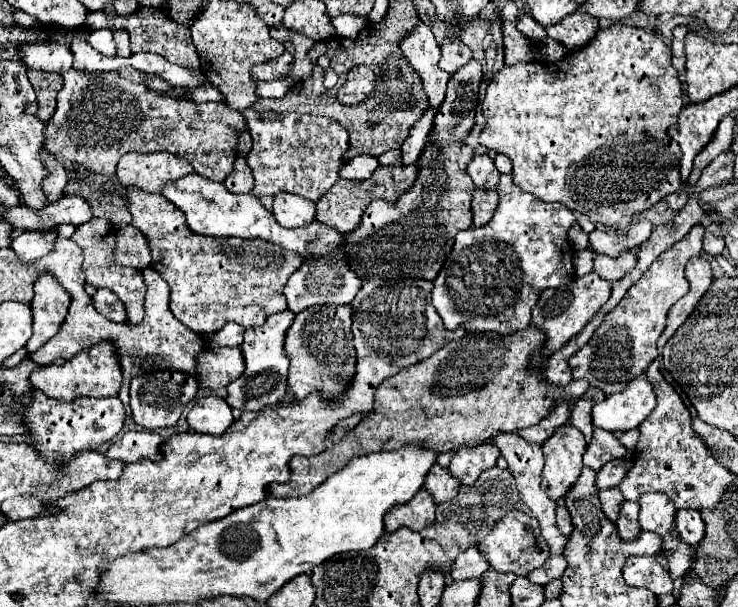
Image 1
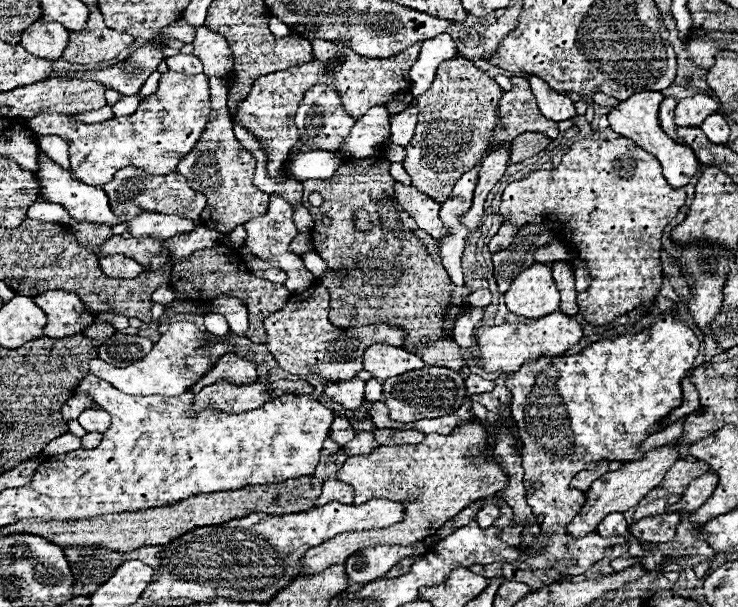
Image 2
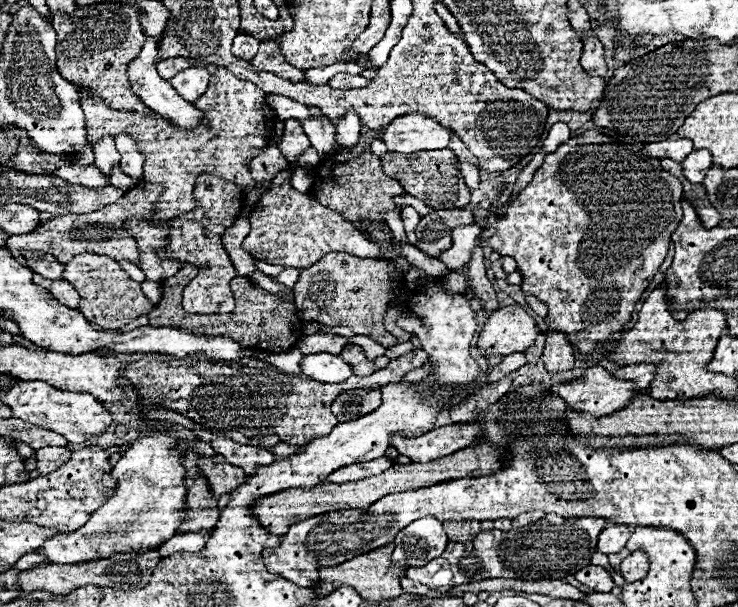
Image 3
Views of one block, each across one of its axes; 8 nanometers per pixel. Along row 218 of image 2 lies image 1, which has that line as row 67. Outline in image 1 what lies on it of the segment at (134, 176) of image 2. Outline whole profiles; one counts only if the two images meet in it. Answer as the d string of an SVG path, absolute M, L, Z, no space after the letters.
M140 8L136 14L130 16L116 16L112 22L108 22L104 12L90 12L86 16L86 26L92 30L98 28L106 28L112 26L114 30L118 28L126 28L130 34L130 42L132 42L132 52L156 52L160 56L164 56L166 60L170 60L172 64L182 64L188 68L200 68L200 60L198 60L198 52L190 40L190 30L188 28L178 28L174 24L174 20L168 20L168 16L164 12L150 12L150 8Z

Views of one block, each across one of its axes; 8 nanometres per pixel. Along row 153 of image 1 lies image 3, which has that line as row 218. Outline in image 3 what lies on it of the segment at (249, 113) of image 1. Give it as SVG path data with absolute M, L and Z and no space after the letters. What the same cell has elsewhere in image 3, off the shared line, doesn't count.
M270 144L270 146L266 146L264 152L260 152L250 162L251 176L253 180L256 180L256 184L264 184L272 176L274 176L274 180L272 180L272 188L260 198L260 200L264 200L264 210L254 210L250 214L252 230L242 240L242 246L248 254L252 254L254 258L258 258L266 264L278 264L278 266L290 266L290 268L312 266L324 254L338 252L338 250L346 250L346 252L358 254L362 258L382 258L380 246L374 242L368 242L364 238L364 234L360 234L354 228L352 222L346 222L346 218L342 218L336 210L330 210L330 208L318 204L314 198L310 198L310 194L296 192L290 186L288 178L290 178L292 168L314 168L316 162L320 162L320 160L322 158L316 154L316 150L308 148L306 154L296 158L296 162L292 162L288 166L288 162L286 162L286 158L282 158L280 150L274 144Z

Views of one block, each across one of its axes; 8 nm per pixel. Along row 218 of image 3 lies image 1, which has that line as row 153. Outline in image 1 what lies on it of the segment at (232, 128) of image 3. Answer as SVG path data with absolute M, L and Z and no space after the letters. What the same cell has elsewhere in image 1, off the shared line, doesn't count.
M130 152L122 156L116 164L116 176L122 186L134 186L144 192L158 192L166 180L178 180L178 176L192 174L194 170L186 160L170 156L168 152L154 154L136 154Z

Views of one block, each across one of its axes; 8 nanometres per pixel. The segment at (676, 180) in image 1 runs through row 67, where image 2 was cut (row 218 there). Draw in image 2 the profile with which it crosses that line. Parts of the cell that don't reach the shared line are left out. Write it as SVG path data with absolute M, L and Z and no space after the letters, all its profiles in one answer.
M628 138L616 140L578 140L570 146L570 150L562 156L562 162L554 170L536 170L528 178L510 182L502 194L500 216L504 220L514 222L522 228L526 222L546 222L552 230L558 232L560 242L570 246L570 250L588 262L588 270L592 276L592 284L578 294L576 302L580 306L580 314L588 324L602 326L612 322L614 318L640 308L654 304L658 292L662 288L662 232L666 224L676 216L678 208L684 206L686 194L684 190L674 190L666 178L662 176L662 166L658 158L650 152L642 150Z

